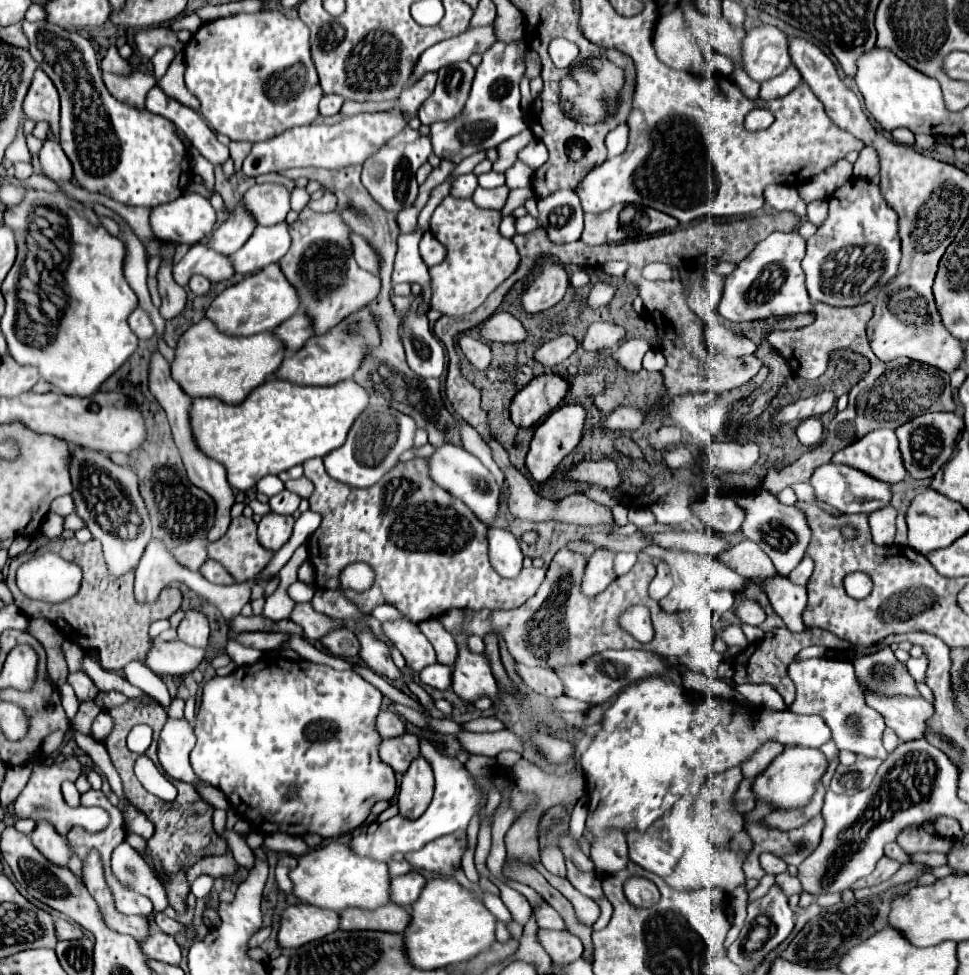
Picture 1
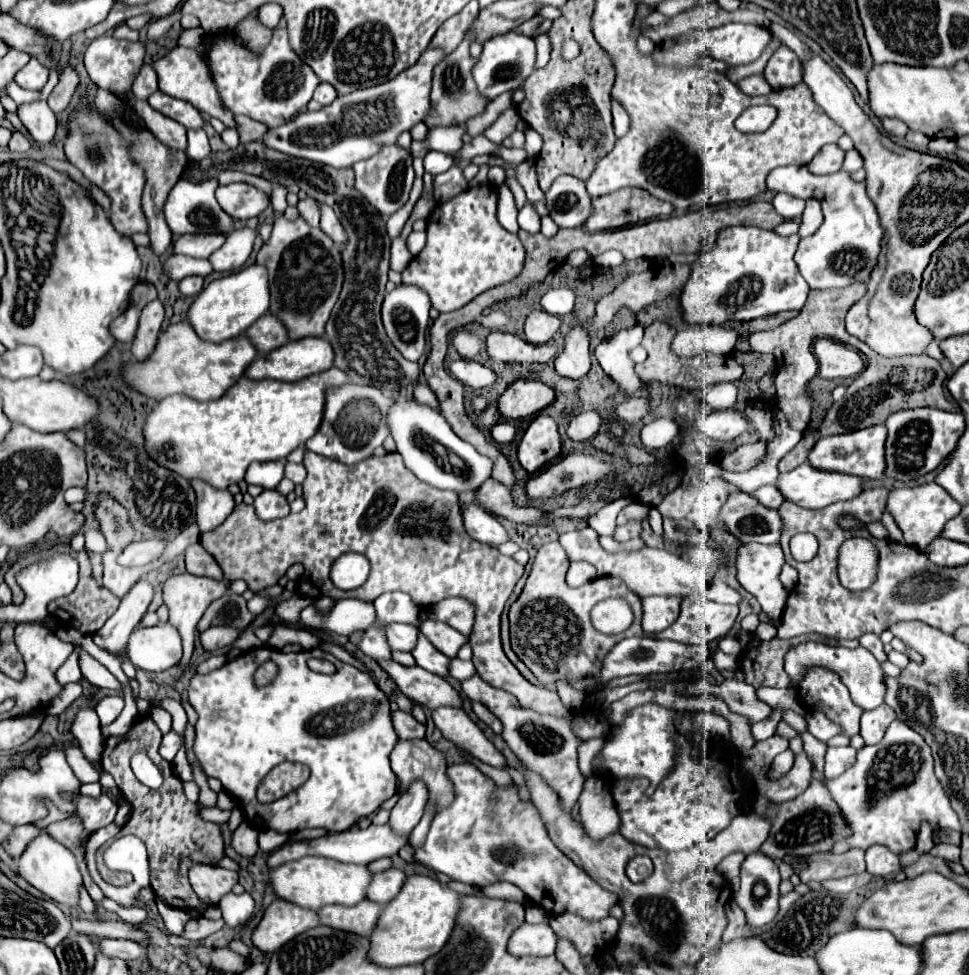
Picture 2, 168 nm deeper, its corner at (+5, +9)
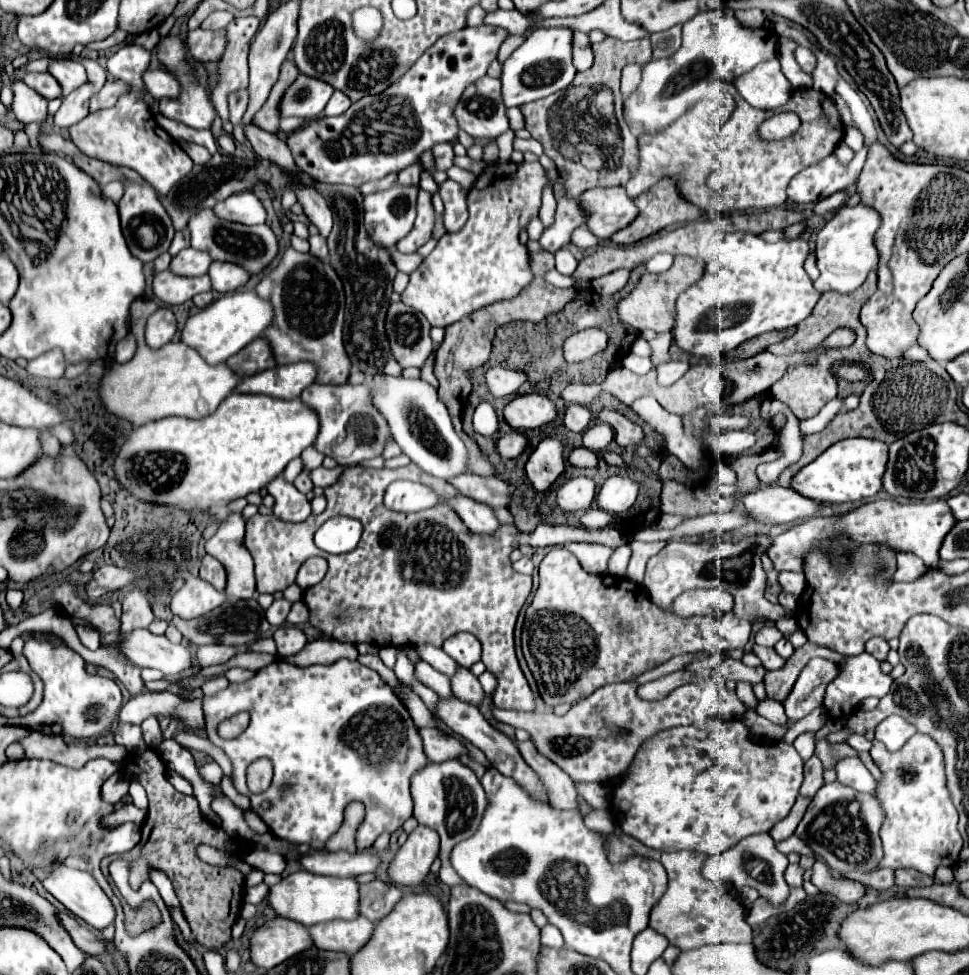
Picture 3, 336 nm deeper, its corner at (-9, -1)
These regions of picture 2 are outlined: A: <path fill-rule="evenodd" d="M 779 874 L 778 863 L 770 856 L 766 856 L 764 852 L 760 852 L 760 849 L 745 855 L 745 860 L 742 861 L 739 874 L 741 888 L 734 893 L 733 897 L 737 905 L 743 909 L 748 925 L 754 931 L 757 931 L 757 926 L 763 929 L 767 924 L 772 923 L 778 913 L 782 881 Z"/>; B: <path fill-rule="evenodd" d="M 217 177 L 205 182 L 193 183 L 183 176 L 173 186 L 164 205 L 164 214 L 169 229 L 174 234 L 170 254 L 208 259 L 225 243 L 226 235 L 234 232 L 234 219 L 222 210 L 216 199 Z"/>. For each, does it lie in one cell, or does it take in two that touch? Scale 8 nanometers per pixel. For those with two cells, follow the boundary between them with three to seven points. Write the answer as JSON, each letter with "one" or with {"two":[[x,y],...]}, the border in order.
{"A":"one","B":{"two":[[225,235],[215,232],[211,234],[186,233],[175,238]]}}

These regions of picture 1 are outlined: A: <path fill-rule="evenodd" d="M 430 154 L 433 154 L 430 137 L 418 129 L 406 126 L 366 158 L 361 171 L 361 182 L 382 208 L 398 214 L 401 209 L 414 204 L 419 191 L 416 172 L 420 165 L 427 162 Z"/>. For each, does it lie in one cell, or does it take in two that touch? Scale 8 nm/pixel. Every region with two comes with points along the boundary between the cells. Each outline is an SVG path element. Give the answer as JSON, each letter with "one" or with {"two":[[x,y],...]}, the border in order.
{"A":"one"}

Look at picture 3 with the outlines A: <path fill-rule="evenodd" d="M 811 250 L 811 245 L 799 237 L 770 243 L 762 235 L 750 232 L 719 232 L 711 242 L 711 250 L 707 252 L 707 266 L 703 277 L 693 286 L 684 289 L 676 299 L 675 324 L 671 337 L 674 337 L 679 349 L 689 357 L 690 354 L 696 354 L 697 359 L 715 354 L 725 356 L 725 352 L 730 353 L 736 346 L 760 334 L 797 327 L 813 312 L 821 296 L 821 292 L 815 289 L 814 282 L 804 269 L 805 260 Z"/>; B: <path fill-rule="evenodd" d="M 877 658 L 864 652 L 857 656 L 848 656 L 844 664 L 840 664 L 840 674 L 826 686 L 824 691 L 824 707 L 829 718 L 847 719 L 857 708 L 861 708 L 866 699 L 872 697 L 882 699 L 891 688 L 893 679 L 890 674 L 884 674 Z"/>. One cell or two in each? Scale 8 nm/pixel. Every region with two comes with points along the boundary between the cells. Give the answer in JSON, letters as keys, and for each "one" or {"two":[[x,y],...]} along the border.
{"A":"one","B":"one"}

